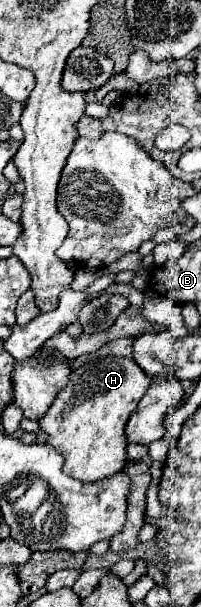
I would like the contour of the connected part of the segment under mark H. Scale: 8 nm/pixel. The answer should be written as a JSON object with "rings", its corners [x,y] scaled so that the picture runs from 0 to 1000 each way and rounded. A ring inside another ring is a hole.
{"rings":[[[507,588],[368,608],[328,641],[279,654],[269,667],[209,687],[199,703],[249,717],[239,733],[328,753],[318,779],[448,796],[587,779],[627,763],[617,703],[687,671],[697,657],[756,634],[756,624],[687,608],[657,588]]]}

